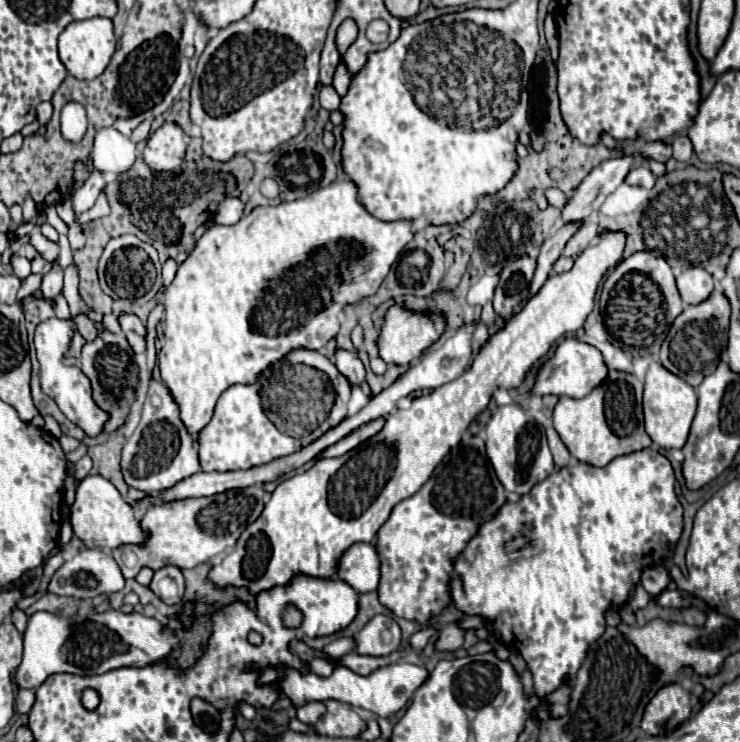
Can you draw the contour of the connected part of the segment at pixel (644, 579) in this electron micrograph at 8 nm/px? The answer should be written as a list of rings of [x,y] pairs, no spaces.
[[[653,566],[643,570],[641,574],[641,586],[651,594],[651,596],[659,596],[663,590],[667,590],[671,582],[671,574],[667,572],[665,566]]]

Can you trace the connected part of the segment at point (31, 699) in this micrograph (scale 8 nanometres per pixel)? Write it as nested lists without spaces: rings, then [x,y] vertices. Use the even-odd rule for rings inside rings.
[[[19,690],[19,714],[27,714],[33,704],[35,704],[35,692],[33,690]]]

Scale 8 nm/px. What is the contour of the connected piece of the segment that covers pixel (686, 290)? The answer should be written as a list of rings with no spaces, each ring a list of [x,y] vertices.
[[[689,268],[676,278],[676,285],[685,304],[699,304],[713,292],[713,278],[703,268]]]

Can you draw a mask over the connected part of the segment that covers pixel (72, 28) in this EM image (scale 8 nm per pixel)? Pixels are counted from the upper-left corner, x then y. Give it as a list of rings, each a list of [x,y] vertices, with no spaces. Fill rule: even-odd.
[[[89,18],[81,22],[71,22],[59,36],[59,58],[71,76],[79,80],[93,80],[103,74],[103,70],[111,62],[115,44],[117,38],[113,34],[113,22],[109,18]]]

